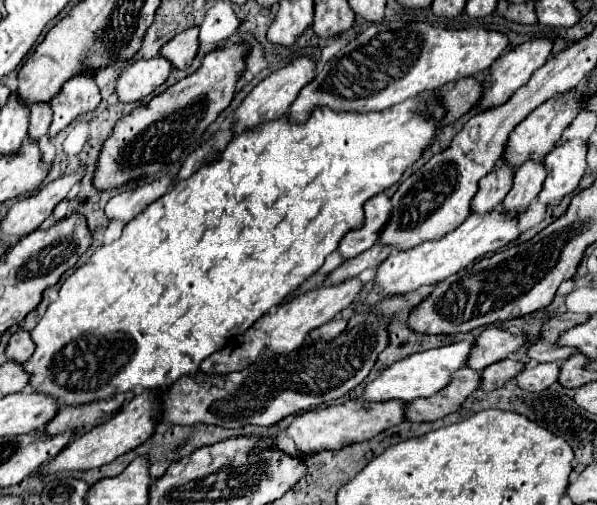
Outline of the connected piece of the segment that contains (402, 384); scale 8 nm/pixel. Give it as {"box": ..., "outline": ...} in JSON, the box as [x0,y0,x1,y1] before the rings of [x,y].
{"box":[361,342,471,402],"outline":[[[457,342],[441,348],[431,348],[423,352],[415,352],[407,358],[397,360],[389,368],[383,370],[373,382],[369,382],[361,394],[361,400],[365,402],[387,402],[387,400],[403,400],[403,402],[413,402],[417,398],[427,398],[445,388],[449,384],[449,376],[465,366],[465,360],[471,352],[471,342]]]}

